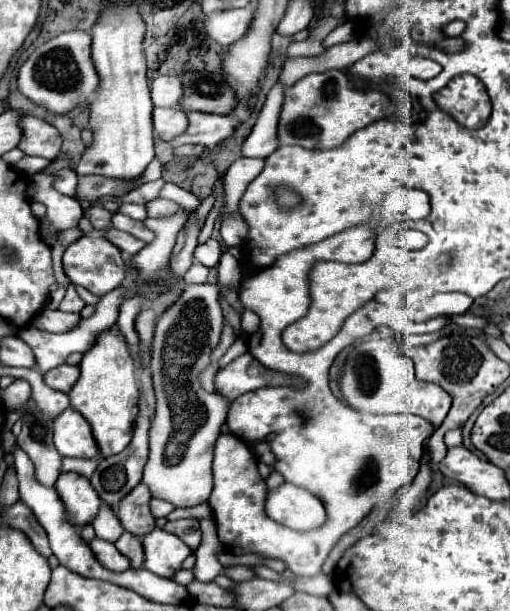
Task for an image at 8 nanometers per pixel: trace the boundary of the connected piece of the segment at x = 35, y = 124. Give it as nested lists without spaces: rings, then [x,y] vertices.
[[[21,115],[19,127],[23,135],[17,149],[21,149],[25,155],[53,161],[61,153],[61,135],[47,121],[33,115]]]

